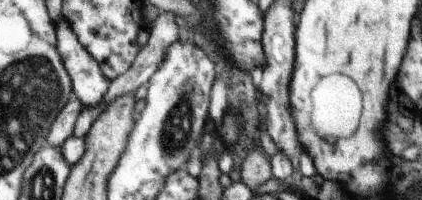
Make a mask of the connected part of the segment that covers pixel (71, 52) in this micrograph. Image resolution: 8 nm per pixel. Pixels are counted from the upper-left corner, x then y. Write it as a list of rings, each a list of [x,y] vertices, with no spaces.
[[[60,17],[58,23],[58,52],[67,73],[73,79],[73,90],[83,106],[97,105],[110,86],[99,64],[79,43],[70,23]]]

